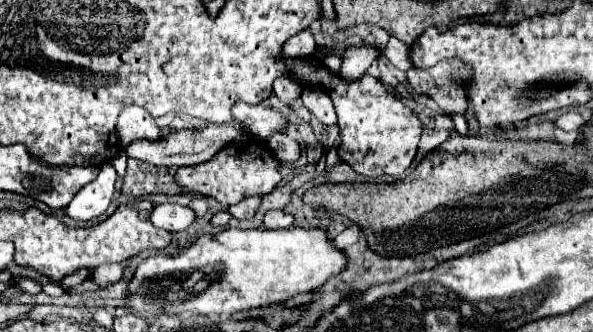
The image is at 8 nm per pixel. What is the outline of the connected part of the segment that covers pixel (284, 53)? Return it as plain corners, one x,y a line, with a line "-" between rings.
301,31
299,35
291,37
283,49
281,49
281,55
279,55
279,61
293,61
293,59
305,59
311,55
311,51
315,49
315,41
313,41
313,35
311,31

